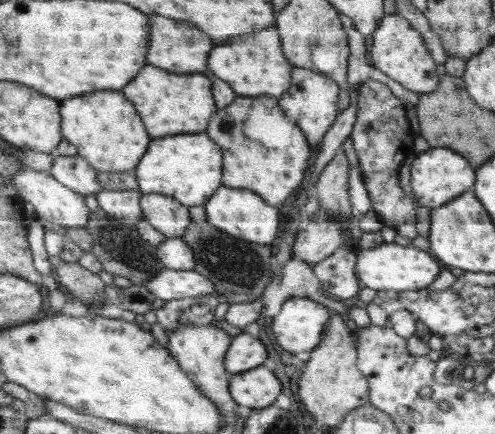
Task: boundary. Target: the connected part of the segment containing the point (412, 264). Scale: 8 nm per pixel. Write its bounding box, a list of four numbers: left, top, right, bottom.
[356,242,440,293]

